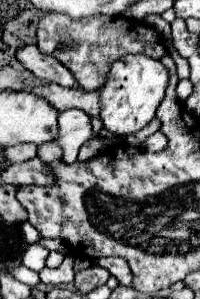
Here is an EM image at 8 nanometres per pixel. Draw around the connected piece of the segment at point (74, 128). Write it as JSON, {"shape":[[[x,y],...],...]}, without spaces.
{"shape":[[[70,109],[58,115],[58,137],[56,143],[62,147],[64,163],[74,163],[78,157],[78,149],[90,141],[90,139],[99,138],[107,146],[116,146],[119,139],[102,138],[94,131],[90,125],[90,117],[86,113],[80,113],[80,109]]]}

